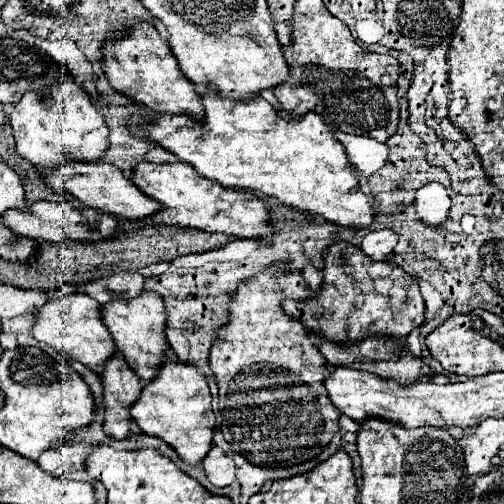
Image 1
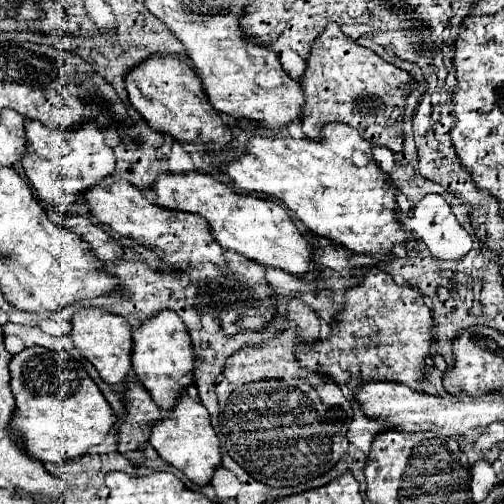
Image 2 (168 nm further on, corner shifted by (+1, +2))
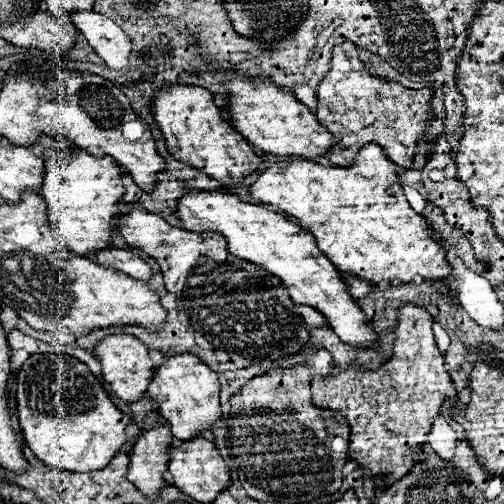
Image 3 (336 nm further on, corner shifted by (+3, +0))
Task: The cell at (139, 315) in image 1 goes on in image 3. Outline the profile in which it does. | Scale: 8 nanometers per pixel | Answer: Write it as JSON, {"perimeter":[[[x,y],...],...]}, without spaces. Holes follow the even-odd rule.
{"perimeter":[[[195,355],[165,357],[165,363],[155,371],[147,395],[153,403],[157,403],[159,413],[169,421],[177,441],[189,441],[205,431],[211,431],[221,419],[217,373]]]}

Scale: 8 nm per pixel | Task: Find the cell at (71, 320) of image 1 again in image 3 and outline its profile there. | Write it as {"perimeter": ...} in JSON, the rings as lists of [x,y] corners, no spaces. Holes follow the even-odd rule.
{"perimeter":[[[131,335],[105,337],[95,347],[95,357],[101,361],[105,381],[111,385],[113,393],[119,399],[123,399],[127,403],[135,403],[143,397],[143,393],[147,391],[147,387],[151,383],[151,357],[149,357],[149,349],[139,339],[135,339]]]}

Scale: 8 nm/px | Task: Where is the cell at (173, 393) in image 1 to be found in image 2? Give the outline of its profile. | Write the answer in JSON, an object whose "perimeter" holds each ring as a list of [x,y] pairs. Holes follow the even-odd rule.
{"perimeter":[[[181,391],[175,405],[173,405],[173,409],[169,409],[167,417],[153,425],[149,441],[153,443],[155,451],[165,461],[169,461],[173,467],[183,471],[197,485],[209,483],[213,469],[221,465],[219,439],[217,439],[217,433],[211,427],[209,413],[203,407],[203,403],[193,399],[187,391]]]}

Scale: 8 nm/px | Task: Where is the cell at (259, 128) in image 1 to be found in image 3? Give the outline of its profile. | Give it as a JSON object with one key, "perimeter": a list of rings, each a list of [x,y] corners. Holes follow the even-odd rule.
{"perimeter":[[[367,143],[355,157],[355,163],[347,169],[325,167],[321,163],[305,161],[305,159],[277,161],[269,171],[261,173],[259,179],[251,185],[251,195],[259,203],[275,205],[277,209],[295,217],[303,229],[315,235],[319,249],[327,253],[331,263],[337,267],[337,271],[345,275],[355,275],[373,285],[379,285],[379,283],[391,285],[395,279],[397,283],[411,283],[419,275],[423,281],[441,281],[447,289],[445,293],[451,295],[453,299],[457,297],[457,291],[451,287],[451,283],[447,283],[451,275],[447,251],[443,249],[439,239],[435,239],[429,233],[429,227],[423,215],[415,213],[409,207],[397,177],[397,165],[391,163],[391,159],[385,155],[385,151],[377,143]]]}

